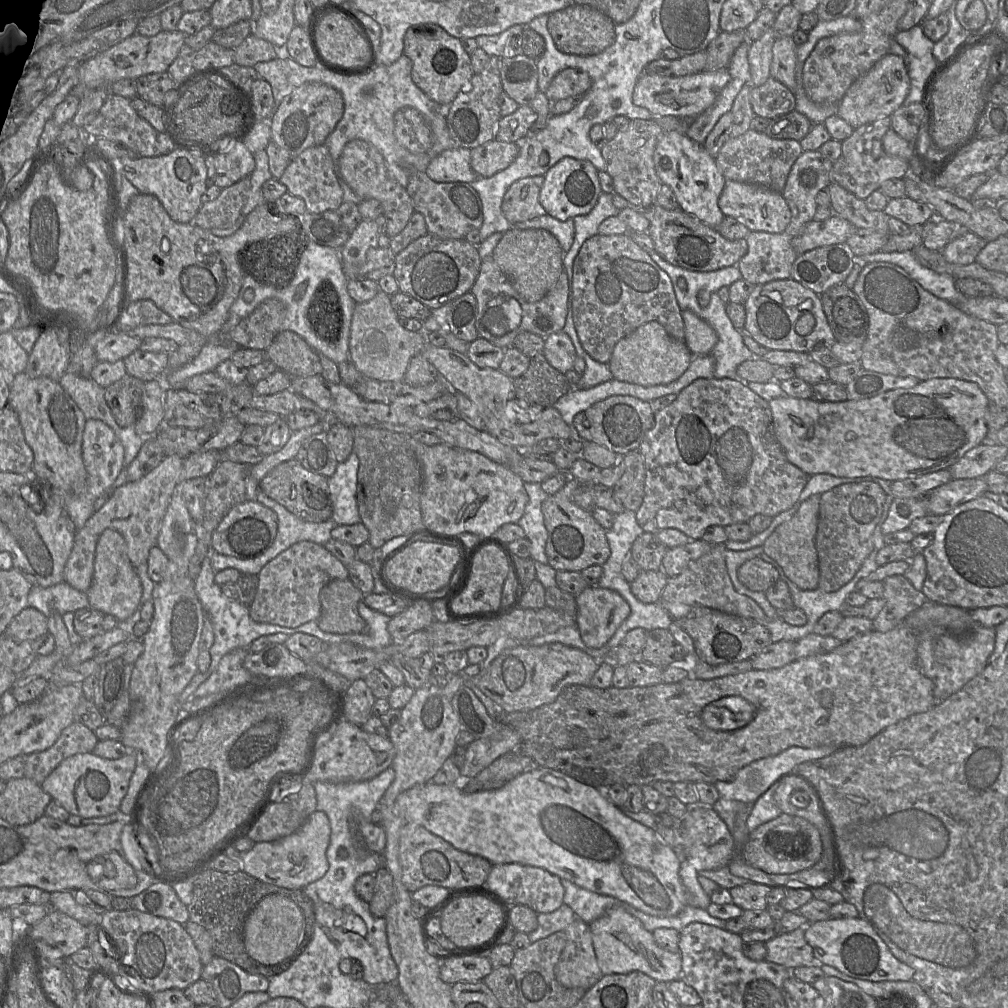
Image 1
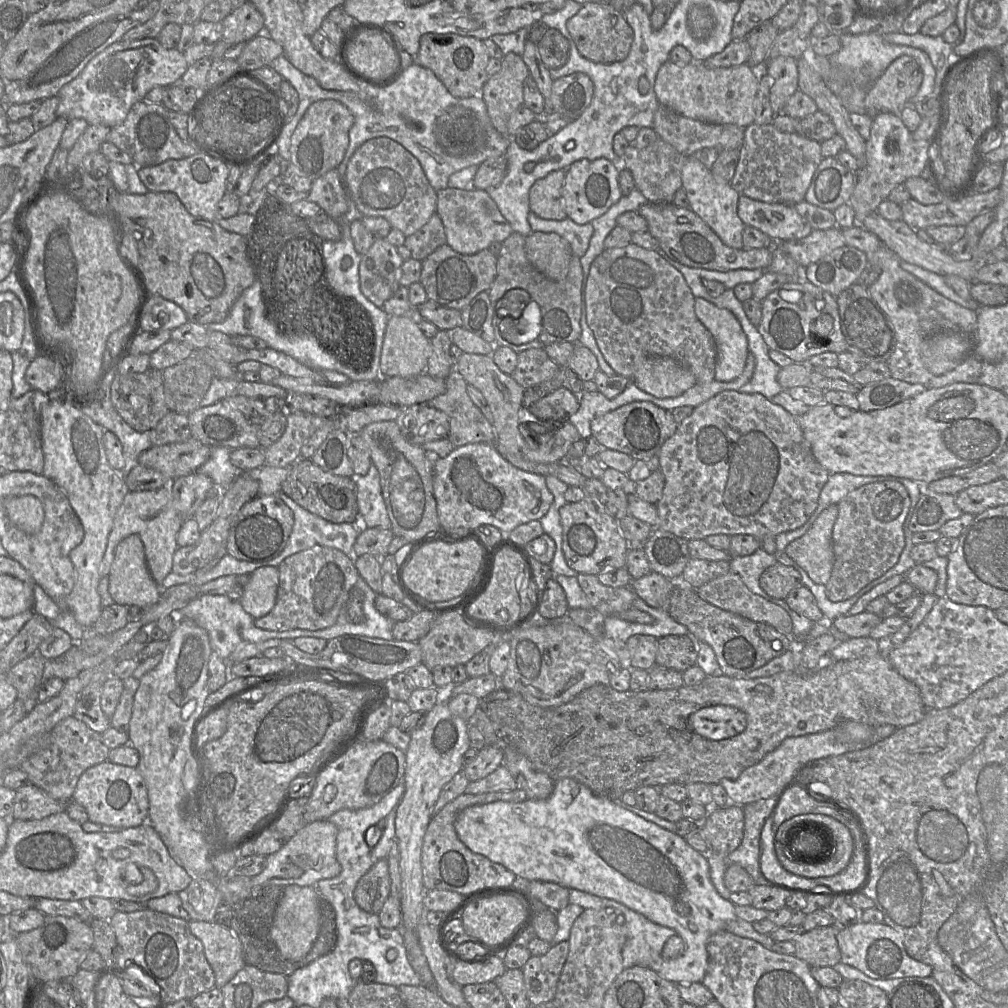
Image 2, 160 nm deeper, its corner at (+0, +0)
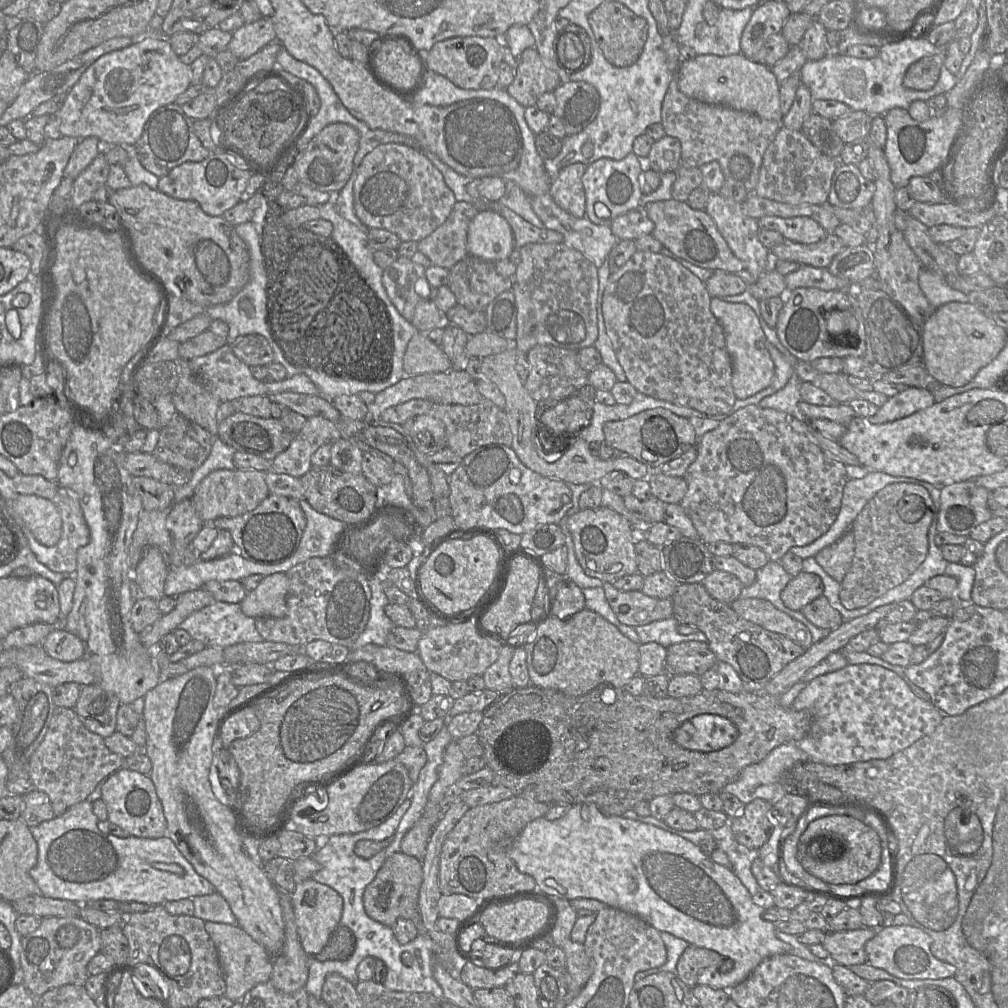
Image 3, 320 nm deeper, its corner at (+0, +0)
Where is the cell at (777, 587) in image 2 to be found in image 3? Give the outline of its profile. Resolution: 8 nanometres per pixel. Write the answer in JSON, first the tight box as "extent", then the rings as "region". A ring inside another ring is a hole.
{"extent":[781,572,823,611],"region":[[[800,572],[793,576],[781,592],[786,607],[801,611],[804,606],[823,595],[823,582],[814,573]]]}

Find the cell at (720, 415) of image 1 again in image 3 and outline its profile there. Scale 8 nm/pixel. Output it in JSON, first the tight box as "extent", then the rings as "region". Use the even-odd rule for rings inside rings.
{"extent":[680,404,848,561],"region":[[[759,404],[747,405],[733,411],[724,420],[720,421],[717,428],[705,433],[698,438],[697,458],[689,466],[683,478],[687,483],[687,492],[680,505],[692,520],[697,530],[698,538],[706,544],[723,541],[730,544],[746,543],[761,548],[772,561],[780,561],[781,558],[794,546],[806,546],[824,535],[837,519],[841,507],[843,489],[848,480],[846,466],[830,457],[808,436],[800,433],[790,423],[789,415],[771,409],[762,408]]]}

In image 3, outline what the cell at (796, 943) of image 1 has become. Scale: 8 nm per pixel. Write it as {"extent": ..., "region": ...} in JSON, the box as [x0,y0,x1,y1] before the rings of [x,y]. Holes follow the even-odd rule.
{"extent":[821,928,880,967],"region":[[[860,928],[828,933],[821,944],[829,953],[832,963],[850,967],[867,961],[866,943],[880,928]]]}

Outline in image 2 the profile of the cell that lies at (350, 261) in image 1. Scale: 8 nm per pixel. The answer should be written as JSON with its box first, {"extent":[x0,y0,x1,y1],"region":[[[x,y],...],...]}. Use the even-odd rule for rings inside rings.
{"extent":[360,237,403,308],"region":[[[376,237],[371,248],[361,256],[360,288],[364,296],[377,307],[383,308],[385,302],[400,288],[403,263],[397,247],[380,237]]]}

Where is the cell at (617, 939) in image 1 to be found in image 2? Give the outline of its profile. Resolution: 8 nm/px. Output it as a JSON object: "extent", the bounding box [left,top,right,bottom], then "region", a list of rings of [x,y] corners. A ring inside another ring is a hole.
{"extent":[455,778,738,984],"region":[[[571,778],[556,780],[554,782],[552,794],[545,800],[527,799],[523,802],[517,803],[496,801],[488,804],[467,807],[458,815],[455,821],[455,830],[459,839],[472,852],[483,855],[489,860],[503,865],[517,876],[519,880],[518,882],[530,882],[535,880],[553,882],[567,889],[576,889],[598,897],[611,899],[623,904],[635,912],[642,914],[656,924],[673,929],[685,942],[684,953],[673,959],[664,959],[661,957],[658,961],[652,963],[649,968],[655,971],[662,978],[674,984],[691,984],[702,982],[708,967],[709,956],[706,947],[708,938],[716,932],[722,930],[726,931],[726,925],[729,922],[738,919],[735,914],[735,905],[729,899],[723,898],[717,892],[711,880],[710,866],[707,860],[707,855],[693,849],[687,844],[684,837],[678,835],[677,833],[667,831],[658,825],[641,818],[640,816],[620,808],[612,799],[595,794],[588,787]]]}

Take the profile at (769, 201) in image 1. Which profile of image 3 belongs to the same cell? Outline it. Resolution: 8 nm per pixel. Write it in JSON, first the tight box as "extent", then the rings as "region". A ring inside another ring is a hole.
{"extent":[757,216,827,244],"region":[[[765,216],[758,219],[757,223],[760,230],[779,232],[785,239],[800,244],[814,244],[827,236],[825,229],[808,217]]]}

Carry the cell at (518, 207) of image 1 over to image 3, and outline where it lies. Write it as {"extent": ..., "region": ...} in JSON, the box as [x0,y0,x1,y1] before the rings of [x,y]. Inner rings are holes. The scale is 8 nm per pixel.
{"extent":[549,163,587,218],"region":[[[575,163],[561,169],[549,188],[555,203],[577,218],[585,217],[586,197],[582,176],[587,166]]]}

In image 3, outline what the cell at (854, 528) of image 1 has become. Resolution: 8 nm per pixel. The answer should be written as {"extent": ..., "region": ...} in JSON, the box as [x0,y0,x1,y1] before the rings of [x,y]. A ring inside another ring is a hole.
{"extent":[839,482,936,609],"region":[[[897,482],[878,491],[867,502],[850,526],[855,541],[855,553],[849,571],[840,582],[839,598],[841,604],[847,609],[864,607],[906,581],[927,557],[928,534],[936,513],[936,504],[929,491],[923,486]]]}

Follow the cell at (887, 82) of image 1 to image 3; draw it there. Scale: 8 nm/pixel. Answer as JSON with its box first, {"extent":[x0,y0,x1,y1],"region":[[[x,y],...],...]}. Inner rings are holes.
{"extent":[903,56,943,90],"region":[[[943,56],[923,57],[909,66],[903,85],[912,90],[930,90],[938,81],[943,66]]]}

